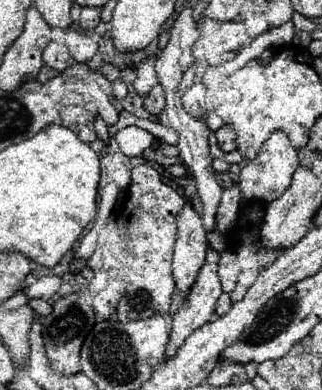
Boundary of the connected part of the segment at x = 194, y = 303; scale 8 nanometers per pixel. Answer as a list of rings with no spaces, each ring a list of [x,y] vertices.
[[[207,251],[207,261],[199,269],[199,275],[195,277],[195,283],[191,285],[191,291],[183,297],[181,309],[173,315],[171,323],[171,335],[167,343],[167,353],[165,359],[171,359],[175,351],[183,345],[183,339],[191,335],[191,331],[203,327],[203,323],[209,323],[213,313],[215,313],[215,303],[217,297],[221,295],[221,283],[217,277],[217,253]]]

